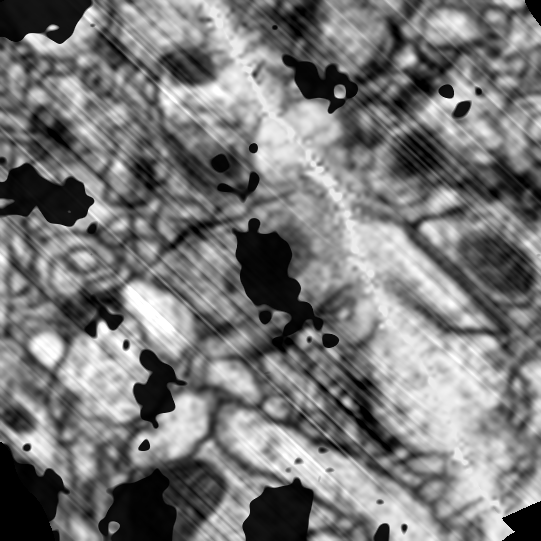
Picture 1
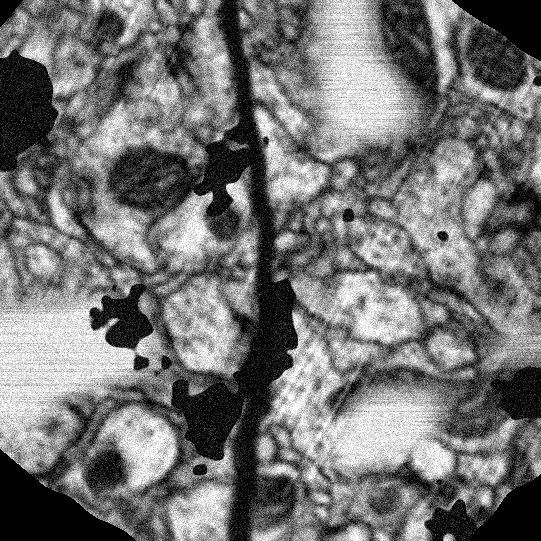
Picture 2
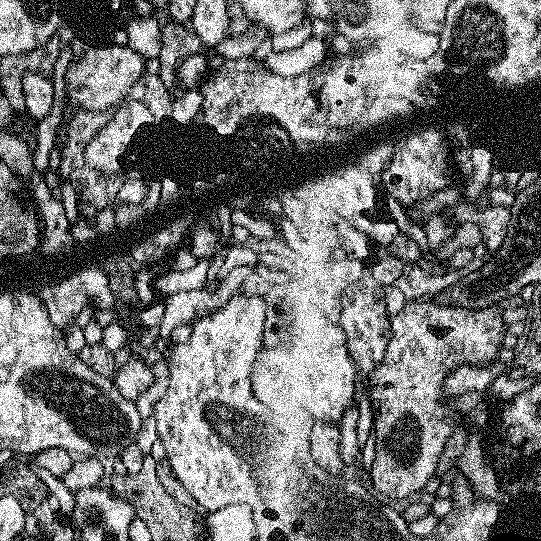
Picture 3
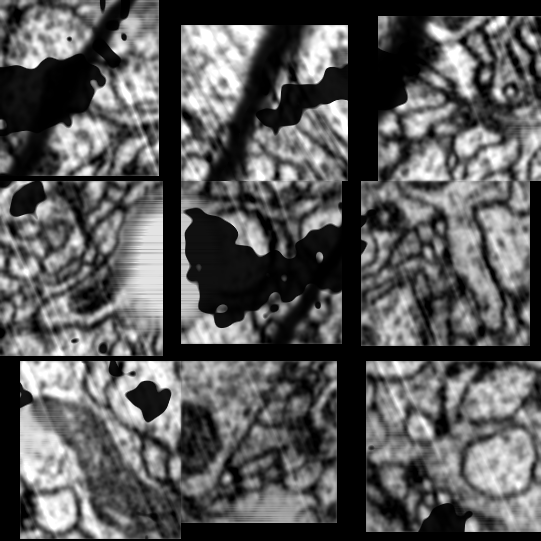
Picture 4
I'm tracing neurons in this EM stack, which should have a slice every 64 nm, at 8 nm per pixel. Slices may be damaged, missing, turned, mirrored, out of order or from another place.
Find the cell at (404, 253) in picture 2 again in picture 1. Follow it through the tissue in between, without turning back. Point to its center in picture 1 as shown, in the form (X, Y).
(276, 409)

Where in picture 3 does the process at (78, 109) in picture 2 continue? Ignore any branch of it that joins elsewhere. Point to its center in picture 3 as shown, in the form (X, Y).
(302, 33)

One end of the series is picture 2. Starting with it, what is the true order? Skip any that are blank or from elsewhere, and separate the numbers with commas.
2, 3, 4, 1

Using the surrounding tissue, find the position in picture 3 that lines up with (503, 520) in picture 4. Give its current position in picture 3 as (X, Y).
(120, 202)

